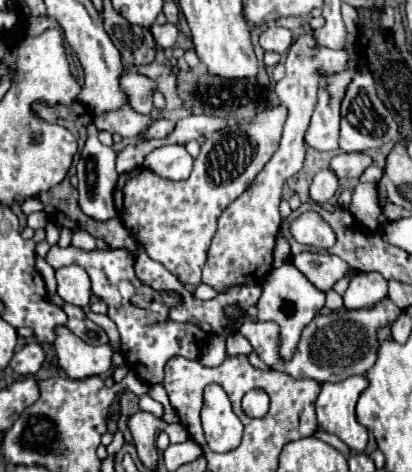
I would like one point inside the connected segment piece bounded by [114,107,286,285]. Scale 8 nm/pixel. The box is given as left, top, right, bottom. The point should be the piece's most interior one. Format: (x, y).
(173, 221)

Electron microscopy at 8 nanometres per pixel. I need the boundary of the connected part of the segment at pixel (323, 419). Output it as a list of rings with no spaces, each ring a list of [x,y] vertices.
[[[354,375],[354,377],[348,377],[344,381],[340,381],[340,383],[324,383],[322,391],[316,399],[316,415],[318,415],[320,429],[338,435],[356,453],[364,451],[366,443],[368,443],[368,429],[364,425],[360,425],[356,421],[356,415],[354,415],[356,401],[366,387],[368,387],[368,379],[362,377],[362,375]]]

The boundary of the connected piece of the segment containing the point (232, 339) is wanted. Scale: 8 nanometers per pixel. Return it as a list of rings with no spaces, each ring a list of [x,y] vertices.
[[[232,331],[226,335],[226,355],[228,357],[248,355],[248,353],[252,353],[252,345],[238,331]]]

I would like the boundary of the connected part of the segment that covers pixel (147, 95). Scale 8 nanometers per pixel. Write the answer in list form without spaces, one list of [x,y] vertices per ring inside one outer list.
[[[126,73],[122,77],[122,89],[128,93],[128,107],[132,107],[138,113],[150,113],[154,109],[152,95],[158,91],[158,85],[154,79],[142,75],[142,73]]]

